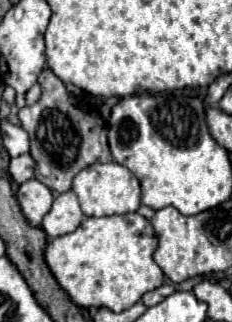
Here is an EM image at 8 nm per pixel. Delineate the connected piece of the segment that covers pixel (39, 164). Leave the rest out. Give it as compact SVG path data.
M45 68L37 82L41 84L41 98L33 106L19 110L23 130L29 134L29 154L35 160L35 178L47 184L53 192L71 190L73 178L95 162L111 162L107 144L107 124L103 122L95 104L83 98L73 98L65 92L65 84Z

